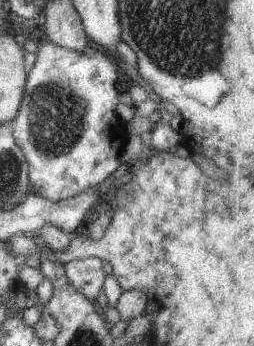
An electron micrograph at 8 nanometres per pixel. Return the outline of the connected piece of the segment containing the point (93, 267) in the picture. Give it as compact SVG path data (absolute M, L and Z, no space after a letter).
M86 257L64 263L68 282L80 294L84 294L89 301L97 300L102 292L102 286L104 286L107 276L102 268L104 268L104 262L100 257Z

